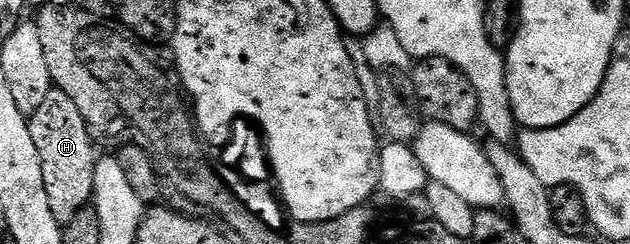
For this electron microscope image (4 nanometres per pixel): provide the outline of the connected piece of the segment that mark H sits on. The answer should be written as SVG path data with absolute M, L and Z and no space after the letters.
M54 88L49 96L45 96L41 108L29 115L27 127L33 136L37 156L41 156L41 180L45 180L45 193L49 195L49 212L53 212L59 223L65 224L92 201L95 192L96 143L87 131L81 112L77 112L77 104L73 104L65 92Z

